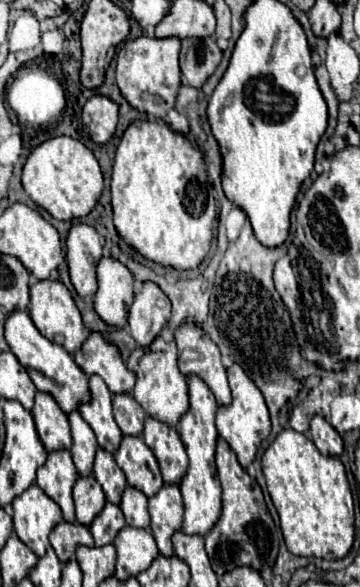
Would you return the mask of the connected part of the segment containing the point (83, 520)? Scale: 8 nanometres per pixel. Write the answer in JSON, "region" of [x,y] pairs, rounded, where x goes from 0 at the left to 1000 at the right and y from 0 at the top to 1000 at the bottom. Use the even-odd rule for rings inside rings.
{"region":[[[256,807],[217,811],[200,842],[211,859],[211,886],[222,886],[222,893],[256,893],[256,886],[267,882],[267,872],[278,872],[278,865],[289,865],[294,859],[294,845],[272,818]]]}

